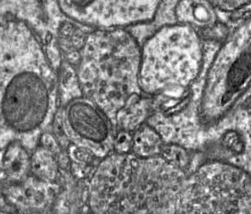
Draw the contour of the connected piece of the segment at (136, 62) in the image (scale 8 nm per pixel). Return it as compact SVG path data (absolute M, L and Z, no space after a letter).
M97 28L87 35L86 43L80 53L81 61L76 69L83 96L91 99L105 113L117 133L121 130L118 124L121 112L131 100L143 95L139 85L141 47L125 28Z

